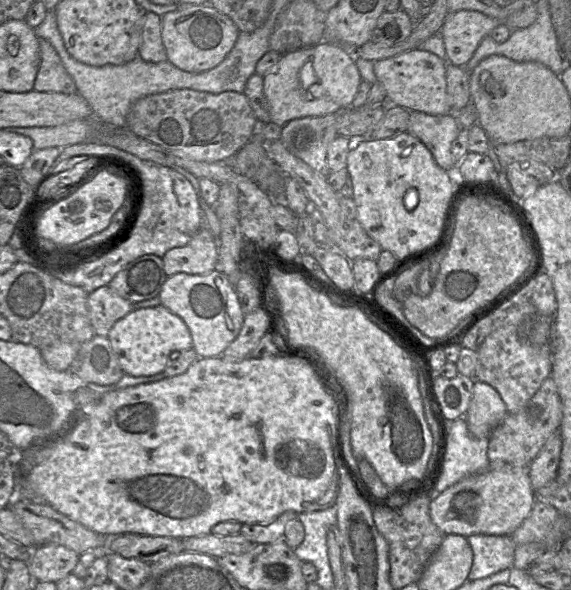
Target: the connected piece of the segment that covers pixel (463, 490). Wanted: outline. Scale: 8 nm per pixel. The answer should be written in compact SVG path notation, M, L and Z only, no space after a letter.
M490 465L490 469L468 475L446 490L434 493L430 516L446 535L511 535L529 516L535 500L528 467Z

